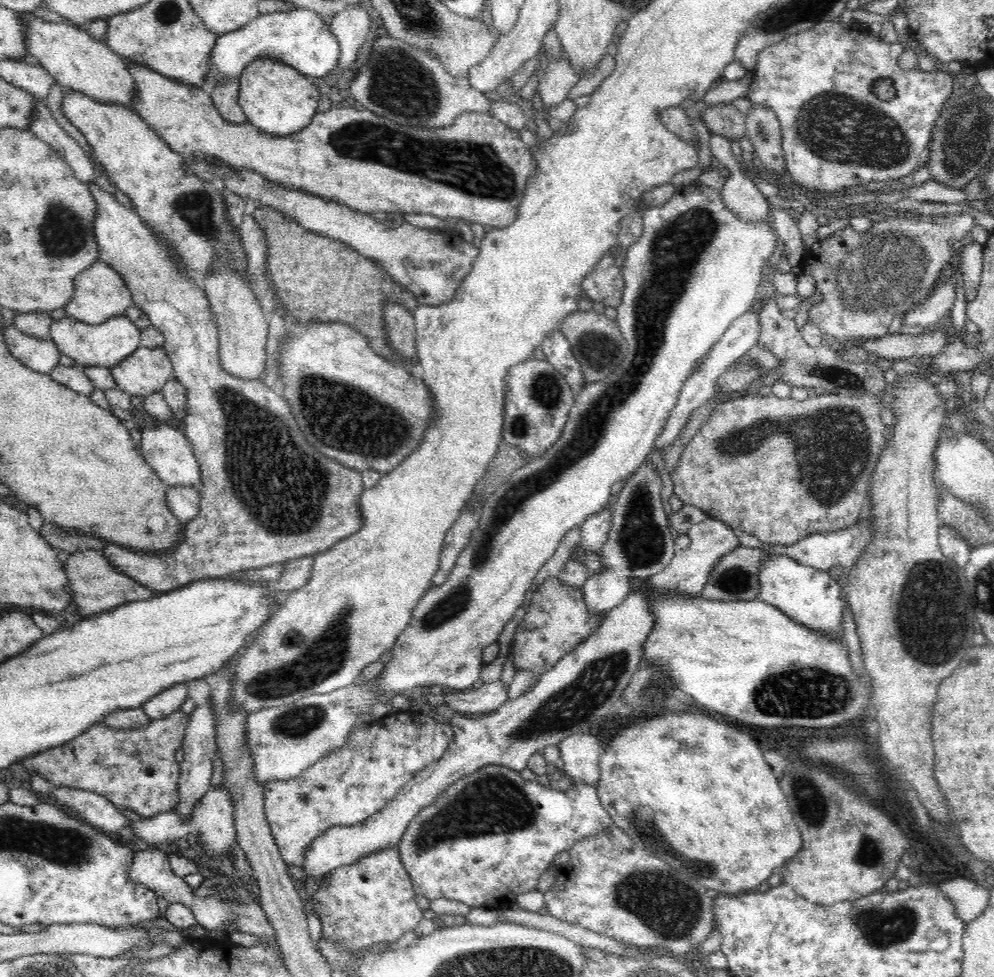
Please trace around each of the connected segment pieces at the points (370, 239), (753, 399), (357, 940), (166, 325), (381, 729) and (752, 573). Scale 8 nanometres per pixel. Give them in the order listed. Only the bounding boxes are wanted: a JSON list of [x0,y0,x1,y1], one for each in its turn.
[[189,157,480,306],[670,381,899,545],[311,846,423,953],[87,182,365,594],[262,712,454,867],[701,546,768,602]]

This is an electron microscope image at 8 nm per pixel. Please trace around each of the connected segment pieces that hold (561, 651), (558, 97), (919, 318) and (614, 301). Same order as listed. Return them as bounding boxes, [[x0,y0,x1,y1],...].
[[508,577,605,675],[537,52,579,113],[897,274,956,326],[582,252,625,309]]

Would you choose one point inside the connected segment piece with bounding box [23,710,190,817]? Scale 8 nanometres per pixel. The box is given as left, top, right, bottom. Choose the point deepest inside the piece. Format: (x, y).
(136, 769)

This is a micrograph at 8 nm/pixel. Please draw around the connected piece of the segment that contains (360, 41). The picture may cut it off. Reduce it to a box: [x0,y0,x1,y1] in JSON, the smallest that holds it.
[329,4,370,74]

